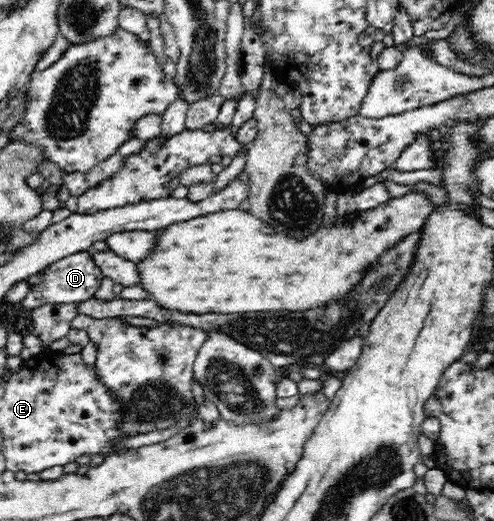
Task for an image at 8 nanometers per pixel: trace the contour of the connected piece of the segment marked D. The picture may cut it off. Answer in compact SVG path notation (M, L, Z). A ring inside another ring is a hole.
M86 252L70 254L64 259L59 259L45 267L29 281L29 289L20 306L26 311L34 311L45 305L76 304L92 297L102 283L102 276L98 268L88 259Z

